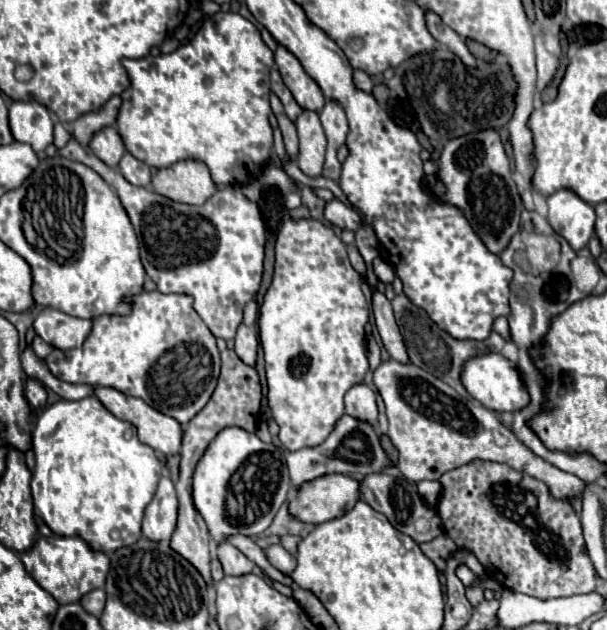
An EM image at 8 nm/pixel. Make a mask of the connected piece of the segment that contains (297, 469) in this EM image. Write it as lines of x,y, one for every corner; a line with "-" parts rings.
343,415
341,421
337,423
337,429
319,447
307,447
305,451
287,453
287,465
289,465
291,483
295,489
299,489
303,483
309,483
311,479
319,479
319,475
343,473
343,475
359,477
359,475
377,473
389,465
389,457
381,449
379,437
369,423

